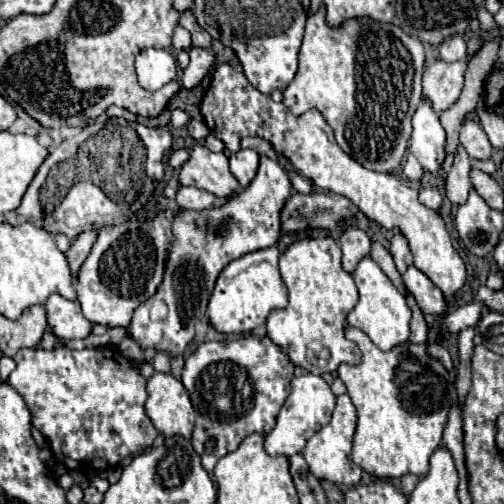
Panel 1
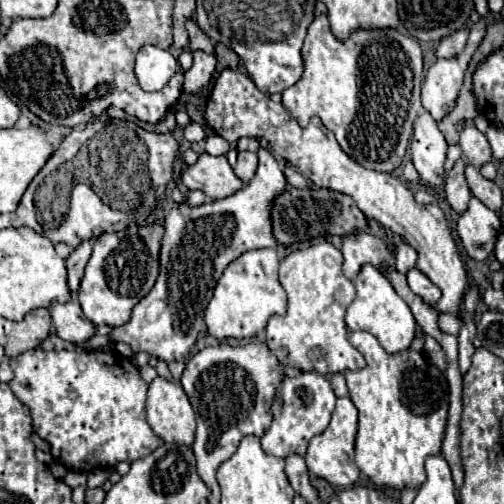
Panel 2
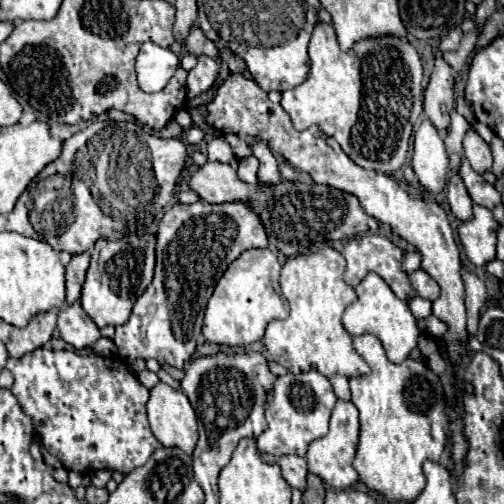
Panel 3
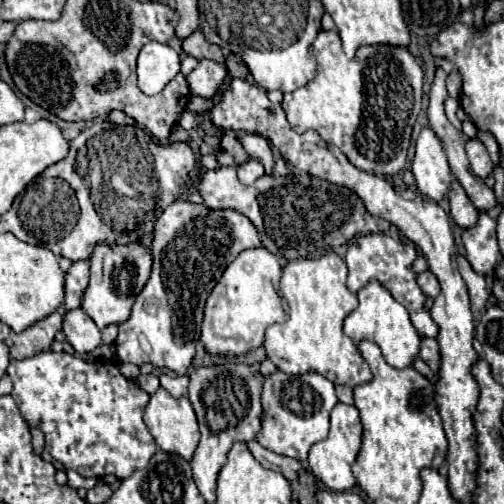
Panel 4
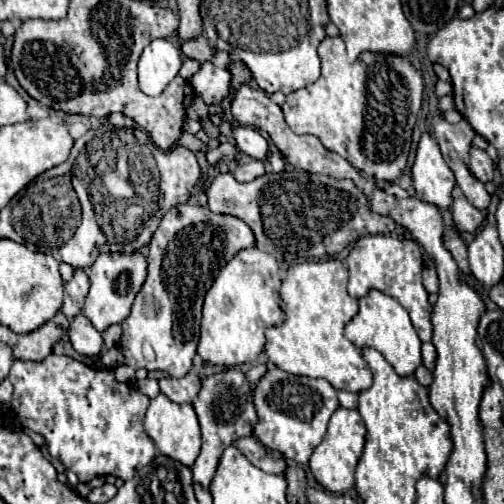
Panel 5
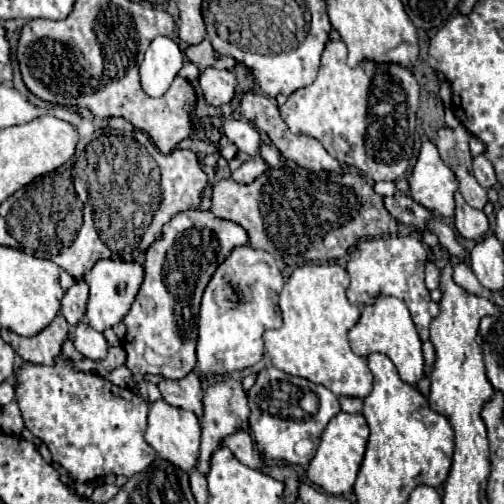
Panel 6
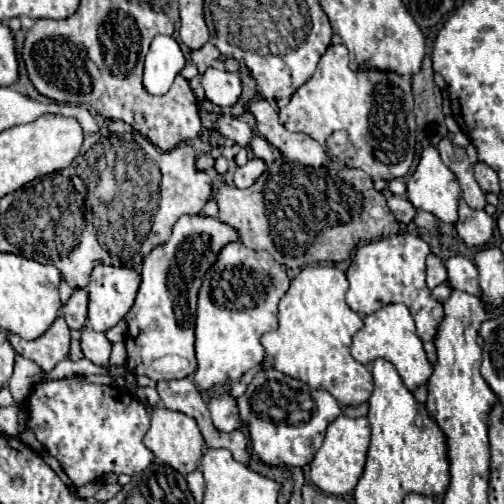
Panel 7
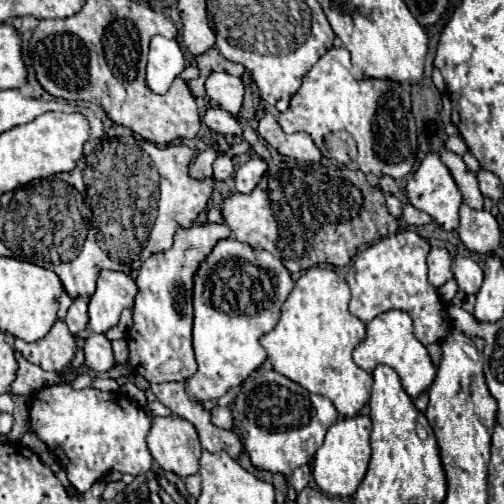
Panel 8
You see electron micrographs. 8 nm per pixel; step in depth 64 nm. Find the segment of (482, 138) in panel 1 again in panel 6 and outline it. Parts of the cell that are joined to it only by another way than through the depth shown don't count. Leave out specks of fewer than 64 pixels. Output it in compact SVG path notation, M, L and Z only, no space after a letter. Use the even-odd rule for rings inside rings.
M478 154L472 162L472 174L476 176L476 180L484 186L484 188L492 188L496 186L496 174L494 168L490 164L490 160L484 154Z

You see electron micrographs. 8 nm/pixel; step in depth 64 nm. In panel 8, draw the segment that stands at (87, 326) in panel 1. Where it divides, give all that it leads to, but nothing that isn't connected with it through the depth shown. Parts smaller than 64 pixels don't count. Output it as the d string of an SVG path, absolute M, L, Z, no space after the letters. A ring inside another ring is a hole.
M90 334L84 342L84 354L86 364L94 372L108 372L116 364L110 340L104 334Z

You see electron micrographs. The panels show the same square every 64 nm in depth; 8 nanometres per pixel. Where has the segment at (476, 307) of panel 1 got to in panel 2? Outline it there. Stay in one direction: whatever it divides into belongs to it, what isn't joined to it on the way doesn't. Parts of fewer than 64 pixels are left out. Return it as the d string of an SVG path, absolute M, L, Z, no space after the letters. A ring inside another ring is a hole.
M462 310L456 312L456 316L452 316L452 312L448 312L448 314L440 314L438 324L440 324L440 330L442 330L442 332L448 332L448 334L454 334L454 336L456 336L458 330L462 328L462 324L464 324Z

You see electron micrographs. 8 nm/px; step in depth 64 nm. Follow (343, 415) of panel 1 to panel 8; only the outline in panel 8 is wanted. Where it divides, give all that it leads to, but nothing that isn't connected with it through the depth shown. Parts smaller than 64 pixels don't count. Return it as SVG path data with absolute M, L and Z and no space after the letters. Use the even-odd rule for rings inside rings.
M354 416L354 418L338 418L328 432L322 448L316 452L312 462L312 476L318 488L330 496L352 496L362 482L368 462L370 462L370 430L372 422L368 416Z

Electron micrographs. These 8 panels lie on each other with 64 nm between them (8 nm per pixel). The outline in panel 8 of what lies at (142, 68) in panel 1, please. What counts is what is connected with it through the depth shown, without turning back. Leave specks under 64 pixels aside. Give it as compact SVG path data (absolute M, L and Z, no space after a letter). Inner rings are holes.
M154 36L150 42L146 84L156 94L166 94L172 80L186 68L184 54L176 40L164 36Z

